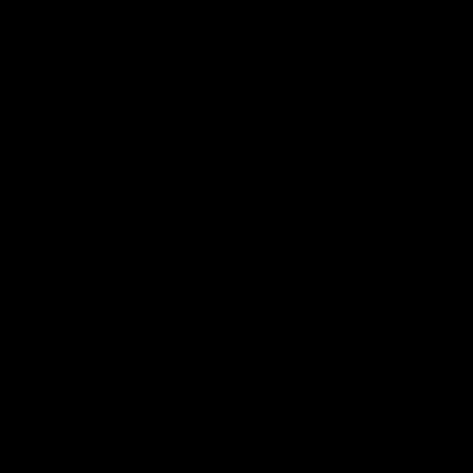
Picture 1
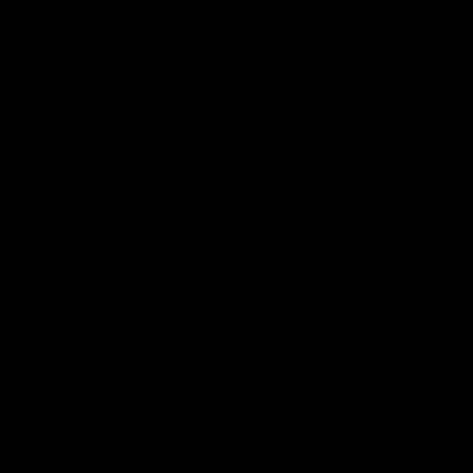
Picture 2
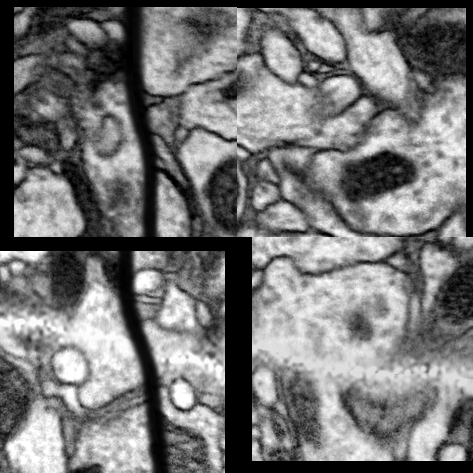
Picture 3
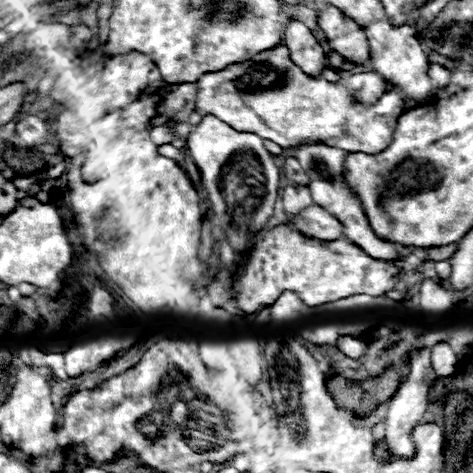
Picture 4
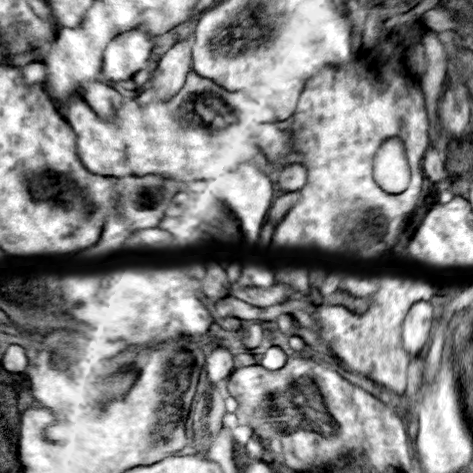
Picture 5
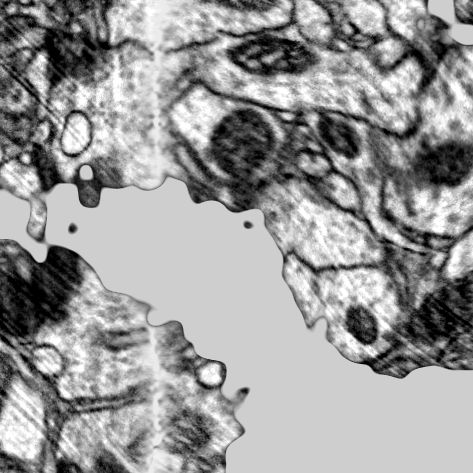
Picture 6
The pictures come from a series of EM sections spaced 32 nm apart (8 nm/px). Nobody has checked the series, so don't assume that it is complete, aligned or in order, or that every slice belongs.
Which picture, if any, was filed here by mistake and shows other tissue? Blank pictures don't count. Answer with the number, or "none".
none

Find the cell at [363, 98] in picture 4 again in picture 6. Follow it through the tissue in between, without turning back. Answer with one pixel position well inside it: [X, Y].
[389, 49]

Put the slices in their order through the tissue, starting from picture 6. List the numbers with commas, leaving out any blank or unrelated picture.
6, 5, 4, 3

